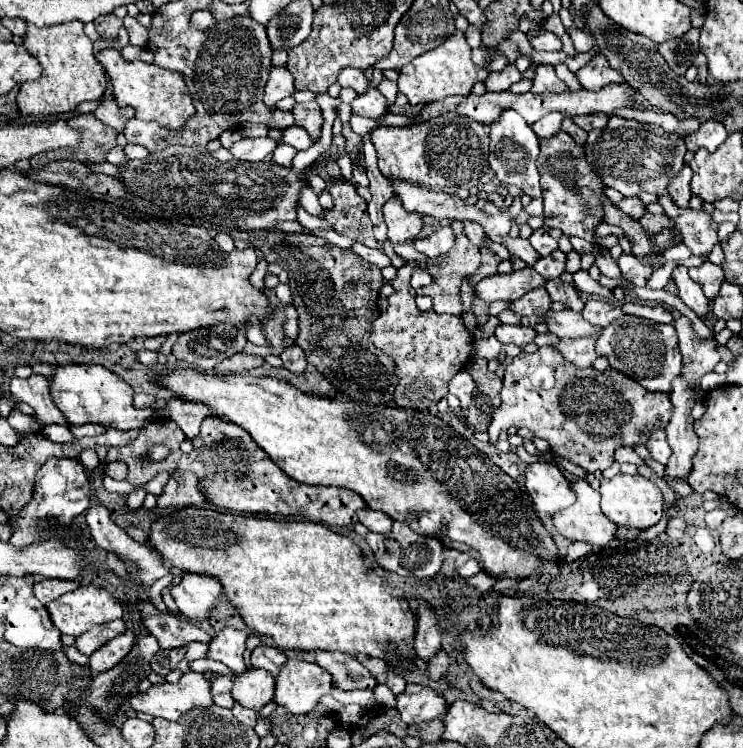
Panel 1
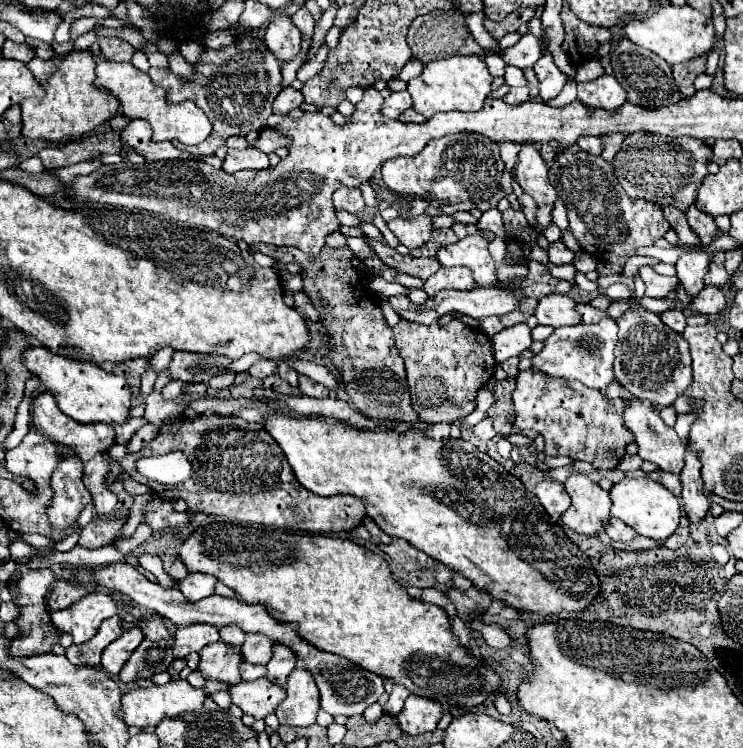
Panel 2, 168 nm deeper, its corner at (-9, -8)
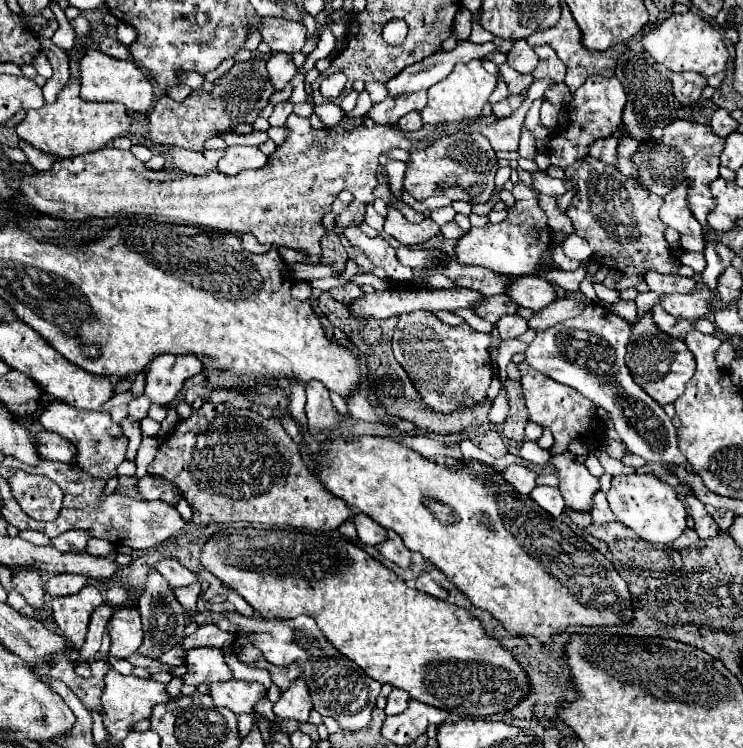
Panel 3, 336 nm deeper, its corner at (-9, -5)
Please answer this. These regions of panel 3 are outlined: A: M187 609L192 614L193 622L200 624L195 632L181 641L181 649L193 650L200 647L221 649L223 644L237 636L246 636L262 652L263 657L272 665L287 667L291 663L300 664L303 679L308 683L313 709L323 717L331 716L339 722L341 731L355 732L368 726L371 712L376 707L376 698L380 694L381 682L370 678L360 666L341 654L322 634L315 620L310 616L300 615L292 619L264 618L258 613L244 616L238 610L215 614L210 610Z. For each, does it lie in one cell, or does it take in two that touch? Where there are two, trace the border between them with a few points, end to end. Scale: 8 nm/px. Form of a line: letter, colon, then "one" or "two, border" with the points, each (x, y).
A: two, border (200, 624), (210, 622), (218, 628), (228, 631), (234, 637)

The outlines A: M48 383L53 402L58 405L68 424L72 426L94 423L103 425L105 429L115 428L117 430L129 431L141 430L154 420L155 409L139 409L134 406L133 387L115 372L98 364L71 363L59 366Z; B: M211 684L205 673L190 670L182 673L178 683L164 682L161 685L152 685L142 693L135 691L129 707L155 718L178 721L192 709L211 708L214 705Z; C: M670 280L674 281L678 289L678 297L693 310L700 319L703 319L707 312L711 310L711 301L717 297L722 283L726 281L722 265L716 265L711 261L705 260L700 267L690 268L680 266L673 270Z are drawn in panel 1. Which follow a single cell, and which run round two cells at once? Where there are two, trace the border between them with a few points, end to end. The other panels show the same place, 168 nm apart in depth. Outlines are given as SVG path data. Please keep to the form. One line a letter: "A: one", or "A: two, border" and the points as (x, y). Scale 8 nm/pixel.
A: one
B: one
C: two, border (688, 269), (687, 273), (711, 300)

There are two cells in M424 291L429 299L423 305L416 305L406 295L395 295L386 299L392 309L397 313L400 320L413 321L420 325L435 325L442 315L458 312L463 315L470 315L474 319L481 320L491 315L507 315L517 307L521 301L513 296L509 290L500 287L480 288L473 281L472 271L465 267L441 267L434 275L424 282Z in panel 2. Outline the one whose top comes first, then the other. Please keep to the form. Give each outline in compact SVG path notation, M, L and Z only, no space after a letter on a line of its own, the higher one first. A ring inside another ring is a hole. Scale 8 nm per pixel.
M441 267L434 275L424 282L423 289L428 297L446 289L470 290L476 286L473 281L472 271L465 267Z
M474 287L470 290L446 289L430 297L423 305L416 305L410 301L406 295L395 295L386 299L392 309L397 313L400 320L413 321L420 325L435 325L442 315L458 312L463 315L470 315L474 319L481 320L491 315L507 315L517 307L517 302L521 301L513 296L509 290L500 287L480 288Z

